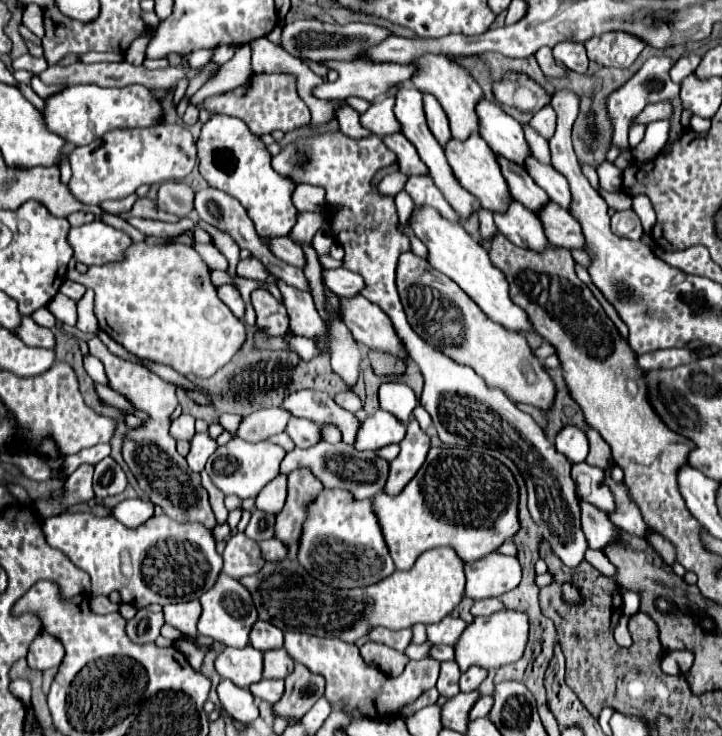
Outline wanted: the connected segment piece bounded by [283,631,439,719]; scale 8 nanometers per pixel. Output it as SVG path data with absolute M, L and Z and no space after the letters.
M285 633L285 651L293 657L293 661L305 665L309 671L319 673L327 681L325 699L337 709L343 703L349 711L359 709L363 717L389 717L395 715L403 705L413 703L421 693L427 689L433 689L439 677L439 661L435 659L421 659L421 661L409 661L405 671L399 677L385 677L383 671L369 667L361 655L355 643L345 643L341 639L323 639L307 633Z

